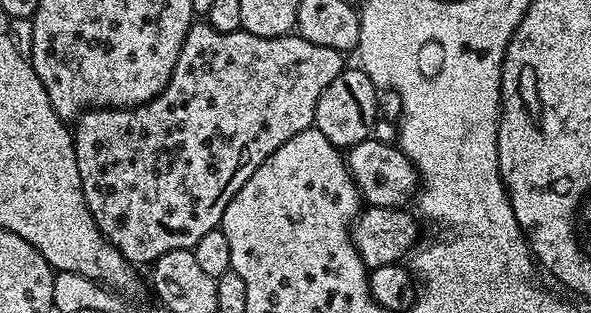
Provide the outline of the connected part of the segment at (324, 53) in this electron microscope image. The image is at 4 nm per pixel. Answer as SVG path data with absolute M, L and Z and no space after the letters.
M197 21L188 30L186 40L182 44L182 52L178 52L178 64L174 64L174 72L162 88L158 96L154 96L150 101L143 102L141 106L129 106L127 108L97 108L95 110L85 110L74 122L74 145L76 148L76 159L78 160L78 176L82 176L82 192L86 196L86 204L90 208L90 216L94 216L94 224L103 232L106 241L122 256L126 261L139 264L151 264L166 252L175 250L191 250L206 236L206 232L219 227L222 216L226 212L226 204L234 200L234 196L254 176L254 172L290 136L298 136L298 132L309 129L316 121L316 105L318 96L326 92L330 80L338 76L346 69L344 62L345 55L334 48L322 48L322 44L310 44L310 40L300 37L293 32L284 34L280 38L267 38L266 36L254 36L250 32L239 29L234 32L218 32L207 21Z

